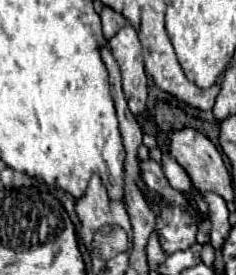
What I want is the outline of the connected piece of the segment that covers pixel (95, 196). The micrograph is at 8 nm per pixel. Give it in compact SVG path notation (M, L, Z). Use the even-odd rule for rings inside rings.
M97 177L91 179L85 197L81 197L75 203L75 213L81 221L79 235L85 243L85 247L89 247L93 233L103 225L115 223L115 225L121 225L127 233L131 233L131 223L129 223L129 215L125 211L125 205L109 201L107 191L101 185L101 179L97 179Z

